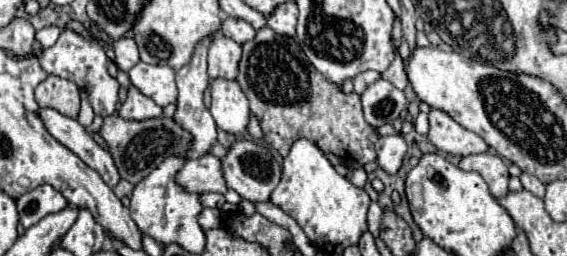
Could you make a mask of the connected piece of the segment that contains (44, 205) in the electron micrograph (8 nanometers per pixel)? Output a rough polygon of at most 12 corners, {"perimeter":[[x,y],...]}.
{"perimeter":[[51,184],[17,200],[23,228],[61,212],[69,202]]}

